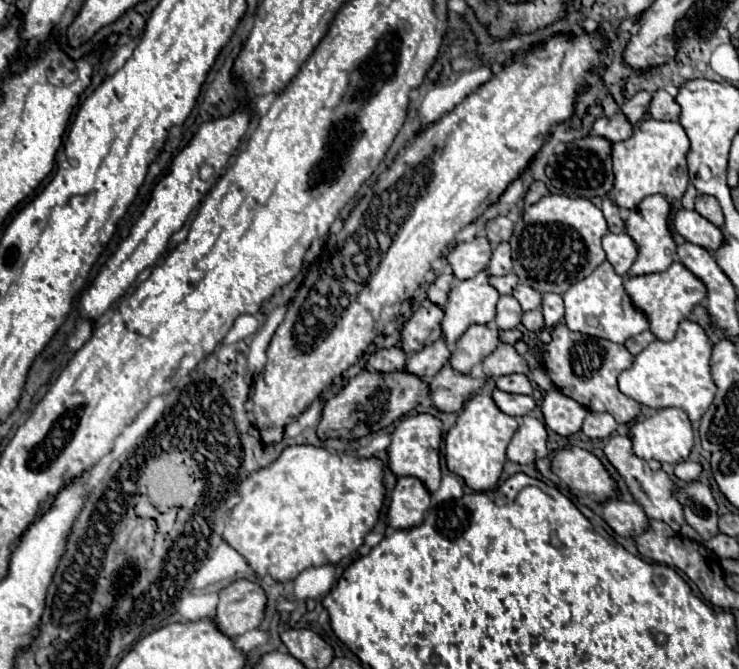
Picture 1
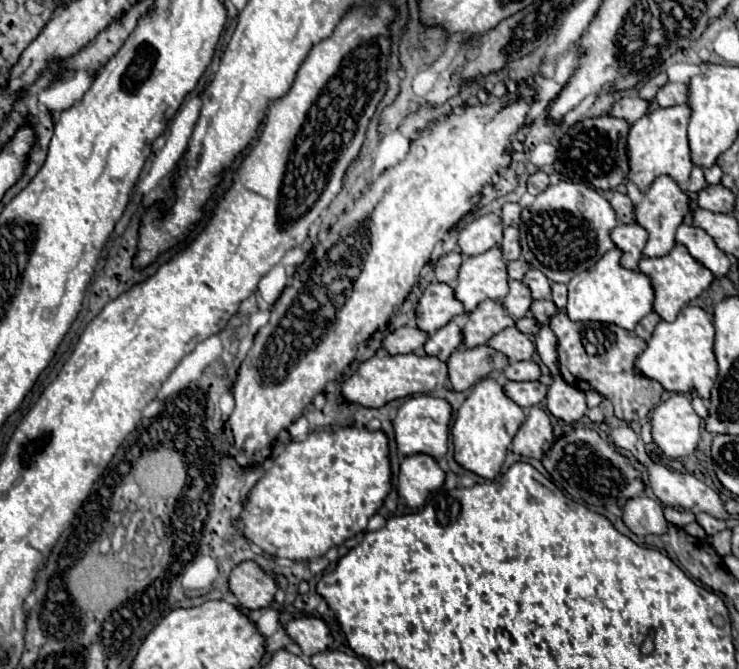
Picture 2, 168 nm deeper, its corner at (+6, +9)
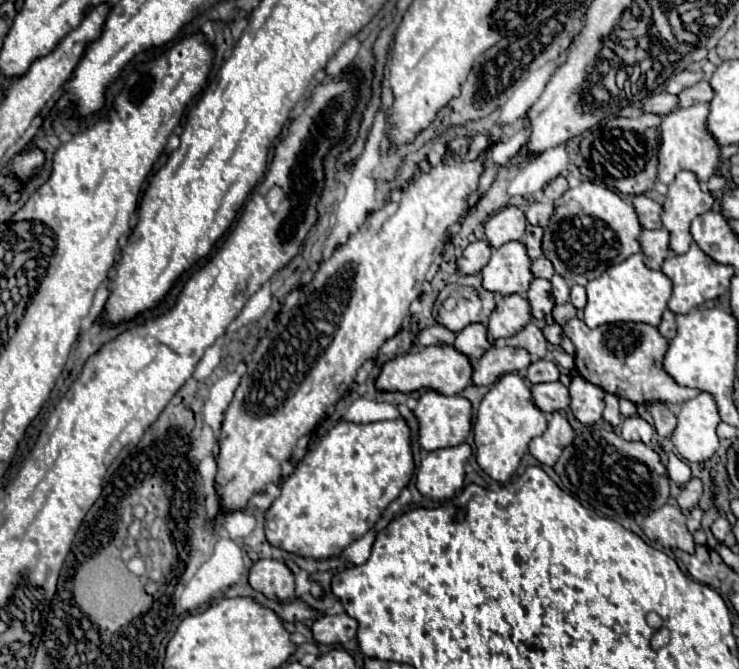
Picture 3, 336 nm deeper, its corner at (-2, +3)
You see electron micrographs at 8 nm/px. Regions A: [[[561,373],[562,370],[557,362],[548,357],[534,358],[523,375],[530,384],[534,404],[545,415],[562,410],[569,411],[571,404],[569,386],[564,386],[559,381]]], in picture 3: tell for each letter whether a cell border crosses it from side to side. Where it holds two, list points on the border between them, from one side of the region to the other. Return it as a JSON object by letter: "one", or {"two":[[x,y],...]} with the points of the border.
{"A":{"two":[[558,381],[547,381],[530,385]]}}

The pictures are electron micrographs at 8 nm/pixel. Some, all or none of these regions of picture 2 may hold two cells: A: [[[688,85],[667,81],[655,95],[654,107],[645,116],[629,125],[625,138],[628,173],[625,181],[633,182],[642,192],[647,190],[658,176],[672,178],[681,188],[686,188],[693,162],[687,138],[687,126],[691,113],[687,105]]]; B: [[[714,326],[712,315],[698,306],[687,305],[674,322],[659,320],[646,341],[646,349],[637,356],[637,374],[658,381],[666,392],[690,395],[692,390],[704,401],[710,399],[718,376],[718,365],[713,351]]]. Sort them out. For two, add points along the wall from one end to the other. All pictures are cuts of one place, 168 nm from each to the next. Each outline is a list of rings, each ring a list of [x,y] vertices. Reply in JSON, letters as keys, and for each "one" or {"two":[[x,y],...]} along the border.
{"A":{"two":[[686,103],[663,107],[654,106]]},"B":"one"}

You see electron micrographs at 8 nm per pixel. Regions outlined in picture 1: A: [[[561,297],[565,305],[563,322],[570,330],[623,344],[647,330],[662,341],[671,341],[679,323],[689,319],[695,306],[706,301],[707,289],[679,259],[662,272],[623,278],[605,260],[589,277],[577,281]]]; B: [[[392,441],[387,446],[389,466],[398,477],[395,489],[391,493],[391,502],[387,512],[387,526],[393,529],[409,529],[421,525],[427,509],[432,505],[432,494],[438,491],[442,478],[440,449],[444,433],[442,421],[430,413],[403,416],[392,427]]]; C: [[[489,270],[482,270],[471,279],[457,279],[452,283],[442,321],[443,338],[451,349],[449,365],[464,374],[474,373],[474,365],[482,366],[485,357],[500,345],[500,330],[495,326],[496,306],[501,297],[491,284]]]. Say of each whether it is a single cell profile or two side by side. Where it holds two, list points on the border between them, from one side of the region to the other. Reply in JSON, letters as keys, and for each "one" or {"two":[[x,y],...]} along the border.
{"A":{"two":[[623,278],[622,282],[625,291],[632,302],[647,317],[649,329]]},"B":{"two":[[398,478],[400,476],[415,476],[431,494]]},"C":{"two":[[494,326],[480,323],[472,324],[459,337],[453,352]]}}

